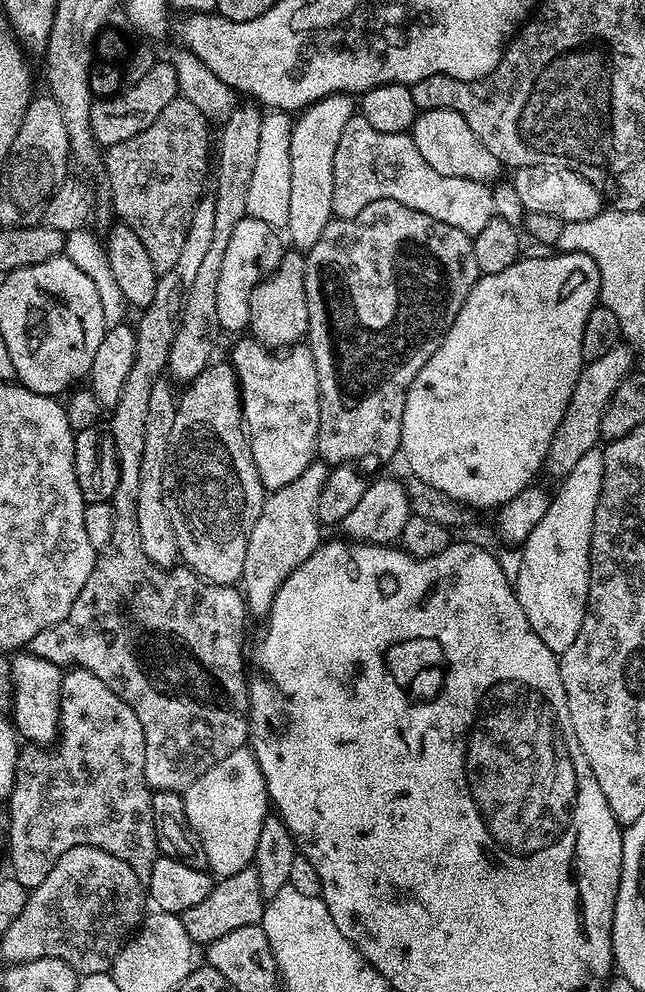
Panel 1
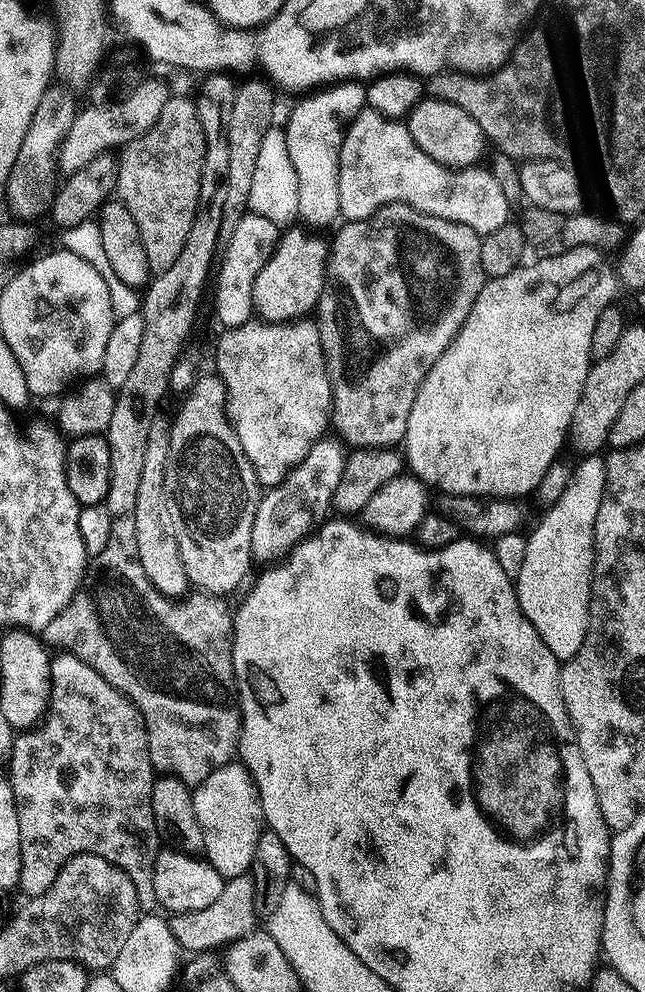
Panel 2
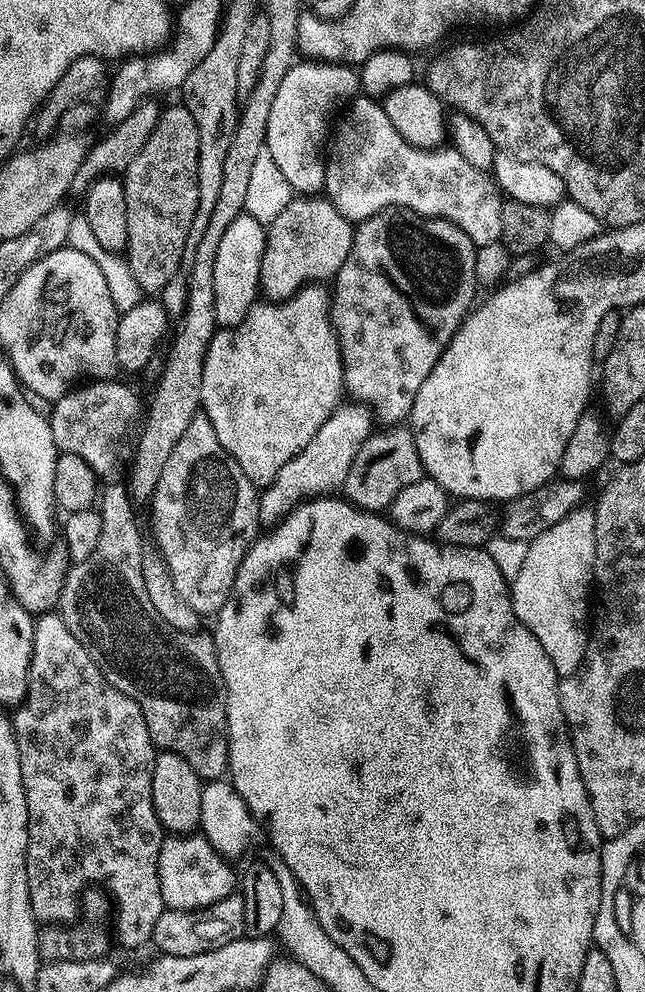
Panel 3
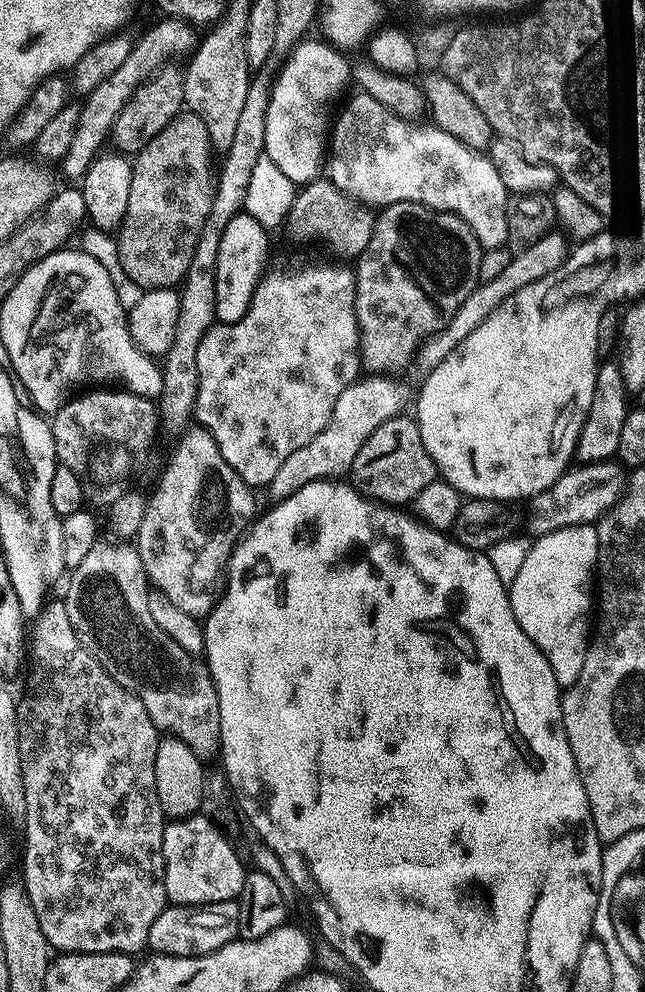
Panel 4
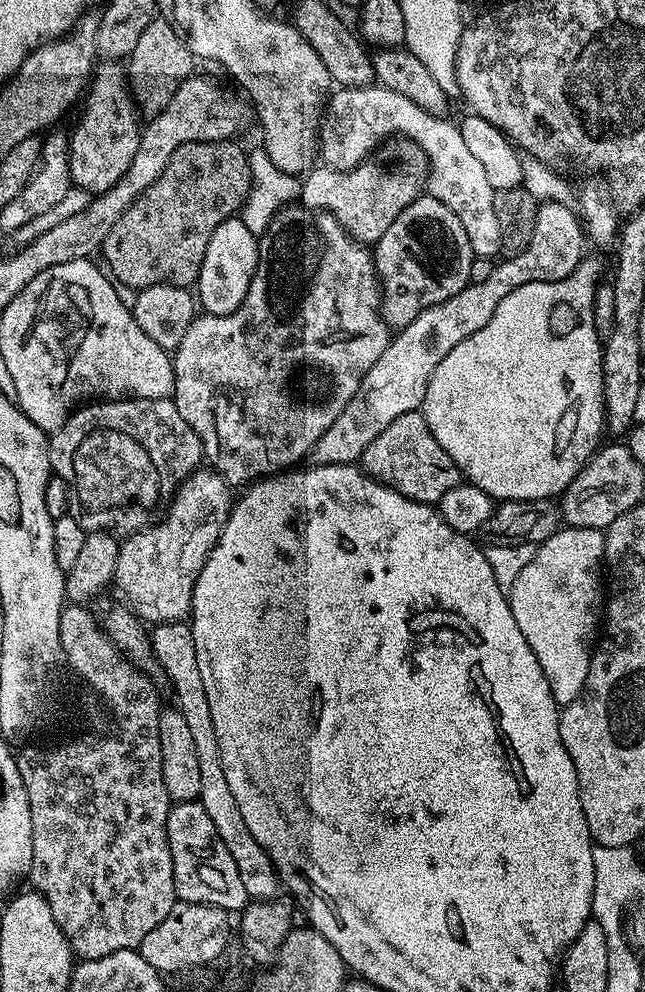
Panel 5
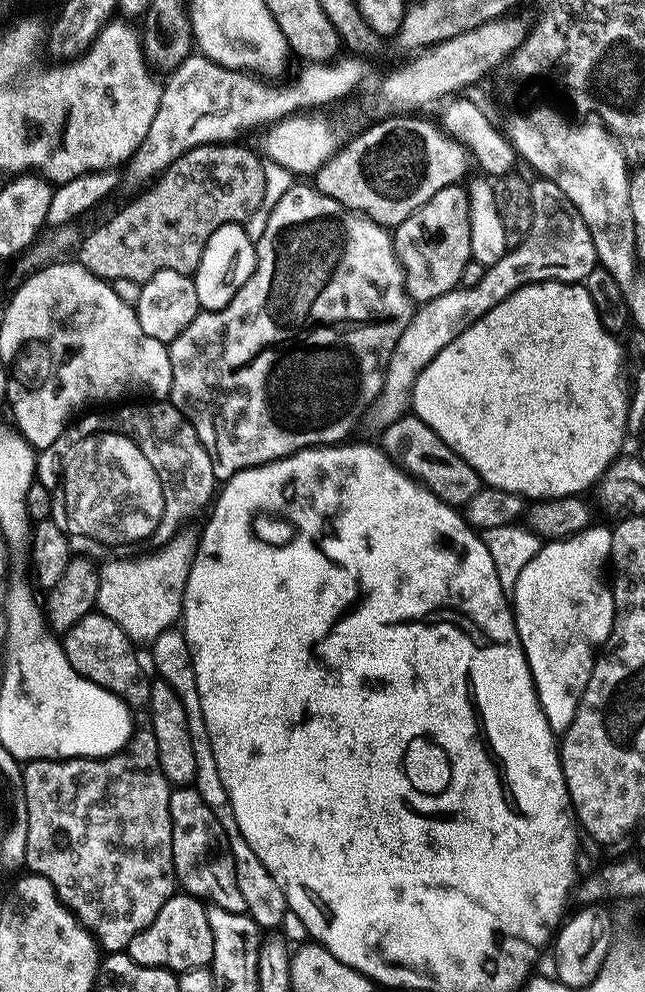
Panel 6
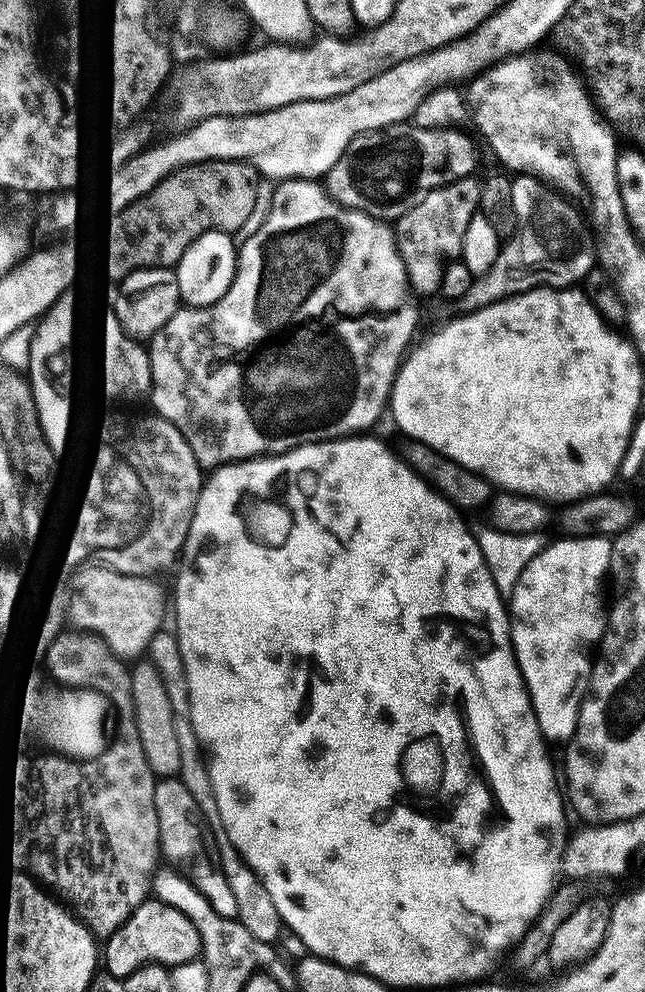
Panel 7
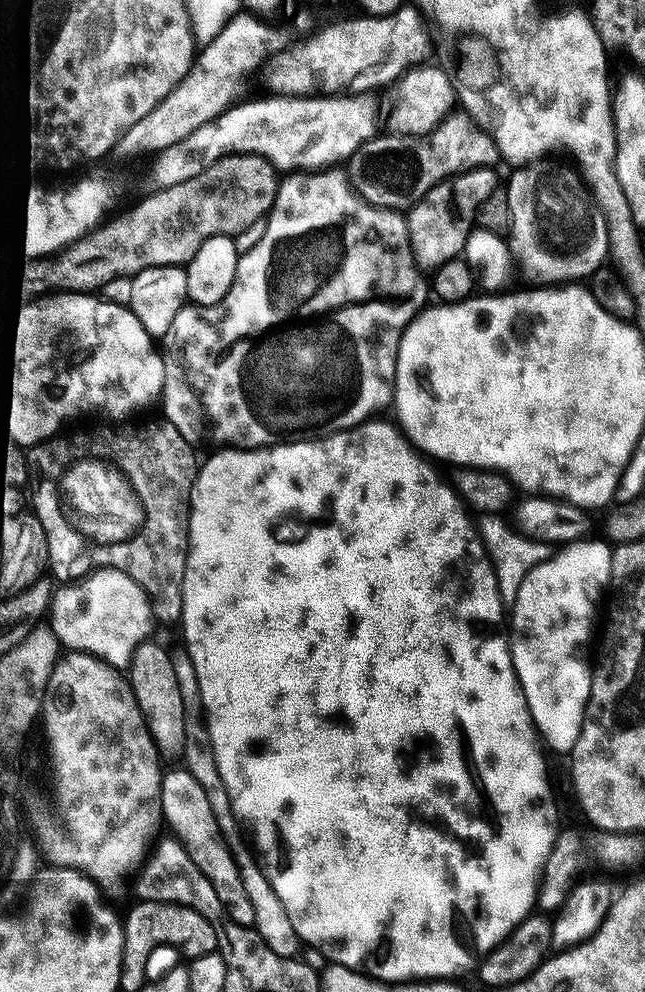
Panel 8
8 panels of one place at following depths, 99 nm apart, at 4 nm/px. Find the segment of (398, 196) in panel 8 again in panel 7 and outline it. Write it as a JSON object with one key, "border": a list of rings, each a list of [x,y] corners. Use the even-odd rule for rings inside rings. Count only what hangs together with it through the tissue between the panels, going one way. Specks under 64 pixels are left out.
{"border":[[[405,122],[359,136],[328,171],[326,191],[345,208],[358,208],[377,220],[395,222],[418,206],[426,194],[477,171],[476,148],[460,131],[464,130],[419,128],[415,122]]]}

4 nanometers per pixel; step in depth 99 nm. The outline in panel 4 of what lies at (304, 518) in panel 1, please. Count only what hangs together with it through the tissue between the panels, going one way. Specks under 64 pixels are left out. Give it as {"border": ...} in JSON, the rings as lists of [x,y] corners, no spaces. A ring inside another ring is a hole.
{"border":[[[368,374],[358,378],[334,402],[334,414],[330,414],[330,422],[306,446],[294,450],[282,467],[274,474],[271,484],[267,485],[266,492],[272,495],[273,501],[285,500],[294,490],[302,490],[315,480],[334,480],[344,478],[352,471],[354,458],[358,458],[358,450],[362,450],[362,442],[382,426],[390,418],[401,415],[404,408],[409,407],[414,392],[407,388],[400,380],[395,380],[392,374]]]}

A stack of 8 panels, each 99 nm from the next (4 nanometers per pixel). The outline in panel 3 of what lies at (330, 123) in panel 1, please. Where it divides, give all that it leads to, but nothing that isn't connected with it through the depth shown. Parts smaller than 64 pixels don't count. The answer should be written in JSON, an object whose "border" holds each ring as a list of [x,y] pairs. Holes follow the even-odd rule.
{"border":[[[296,62],[286,78],[282,78],[282,86],[278,86],[278,94],[270,106],[270,126],[264,142],[270,158],[274,158],[278,170],[282,170],[286,182],[290,182],[293,193],[316,194],[323,189],[326,141],[330,136],[328,119],[336,111],[339,113],[357,95],[359,88],[357,69],[346,64]]]}

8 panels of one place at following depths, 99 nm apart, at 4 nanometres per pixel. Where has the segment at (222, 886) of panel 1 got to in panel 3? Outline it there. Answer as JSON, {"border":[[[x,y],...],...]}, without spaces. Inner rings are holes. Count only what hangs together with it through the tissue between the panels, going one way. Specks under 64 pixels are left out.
{"border":[[[233,894],[222,898],[222,902],[214,902],[209,908],[201,908],[199,912],[183,912],[173,908],[165,908],[154,922],[154,934],[150,941],[157,953],[166,956],[193,956],[206,954],[210,950],[218,950],[230,942],[241,939],[245,935],[244,919],[246,906],[243,895]]]}

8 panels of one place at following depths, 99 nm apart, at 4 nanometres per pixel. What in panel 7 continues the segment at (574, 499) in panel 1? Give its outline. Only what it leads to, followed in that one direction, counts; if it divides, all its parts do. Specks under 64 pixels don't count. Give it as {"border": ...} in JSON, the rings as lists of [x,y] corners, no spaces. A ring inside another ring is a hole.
{"border":[[[569,536],[567,538],[559,538],[560,540],[556,540],[553,542],[545,543],[544,548],[540,551],[539,554],[536,555],[528,563],[526,566],[526,570],[522,570],[522,578],[518,578],[518,582],[514,586],[514,590],[512,591],[510,597],[510,612],[514,617],[512,620],[512,646],[516,650],[516,661],[520,663],[520,672],[524,675],[524,684],[528,687],[528,696],[532,699],[532,708],[536,711],[536,717],[538,718],[538,724],[540,726],[540,732],[543,733],[545,741],[553,742],[552,740],[561,740],[561,742],[567,742],[571,740],[572,735],[574,734],[574,730],[576,729],[576,723],[578,722],[578,714],[580,713],[580,706],[584,703],[584,698],[588,694],[588,683],[592,680],[592,666],[594,663],[594,653],[597,651],[598,645],[601,640],[604,638],[604,629],[608,627],[608,608],[606,607],[606,600],[604,604],[604,580],[606,584],[606,577],[610,572],[610,565],[612,562],[612,540],[606,536]]]}

